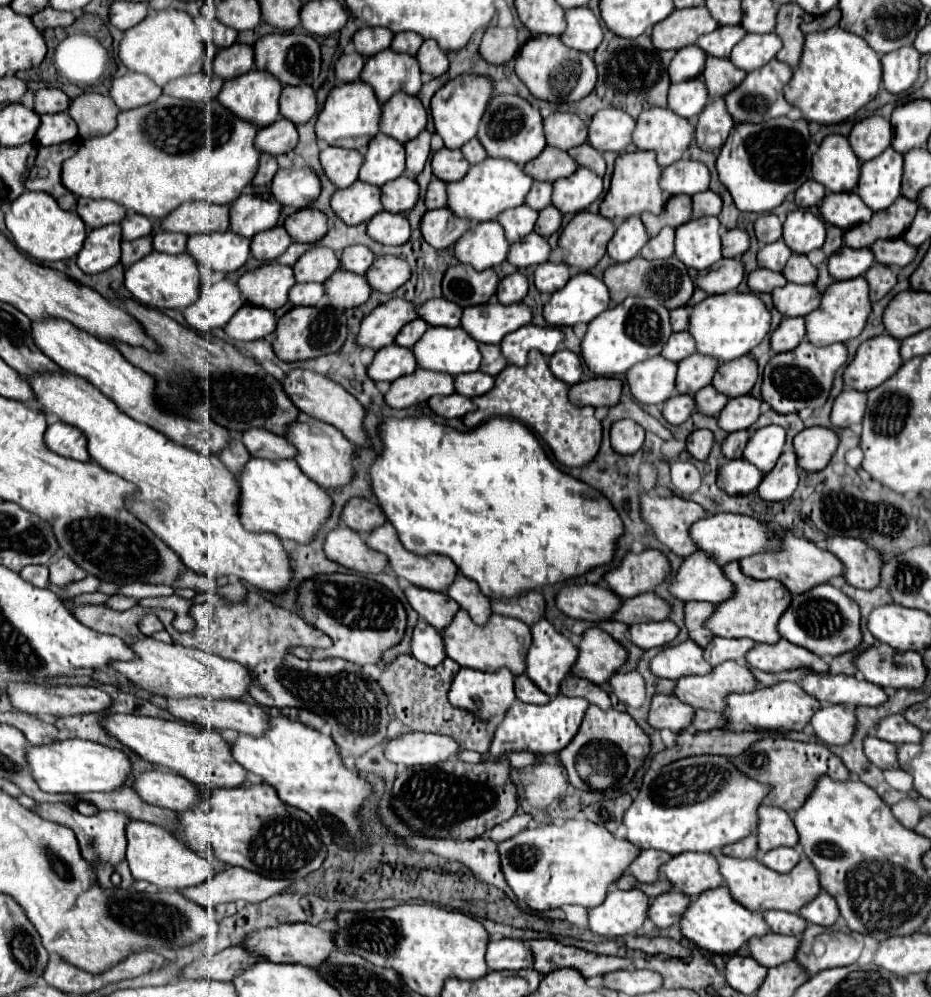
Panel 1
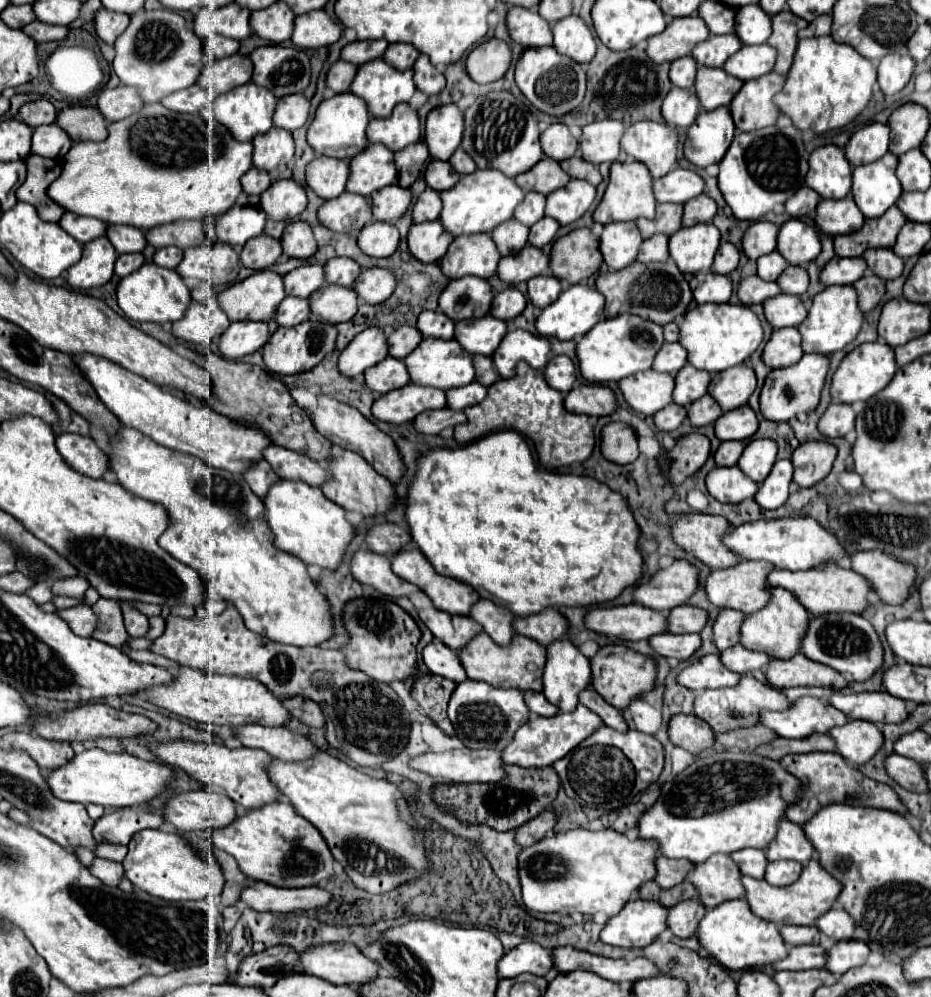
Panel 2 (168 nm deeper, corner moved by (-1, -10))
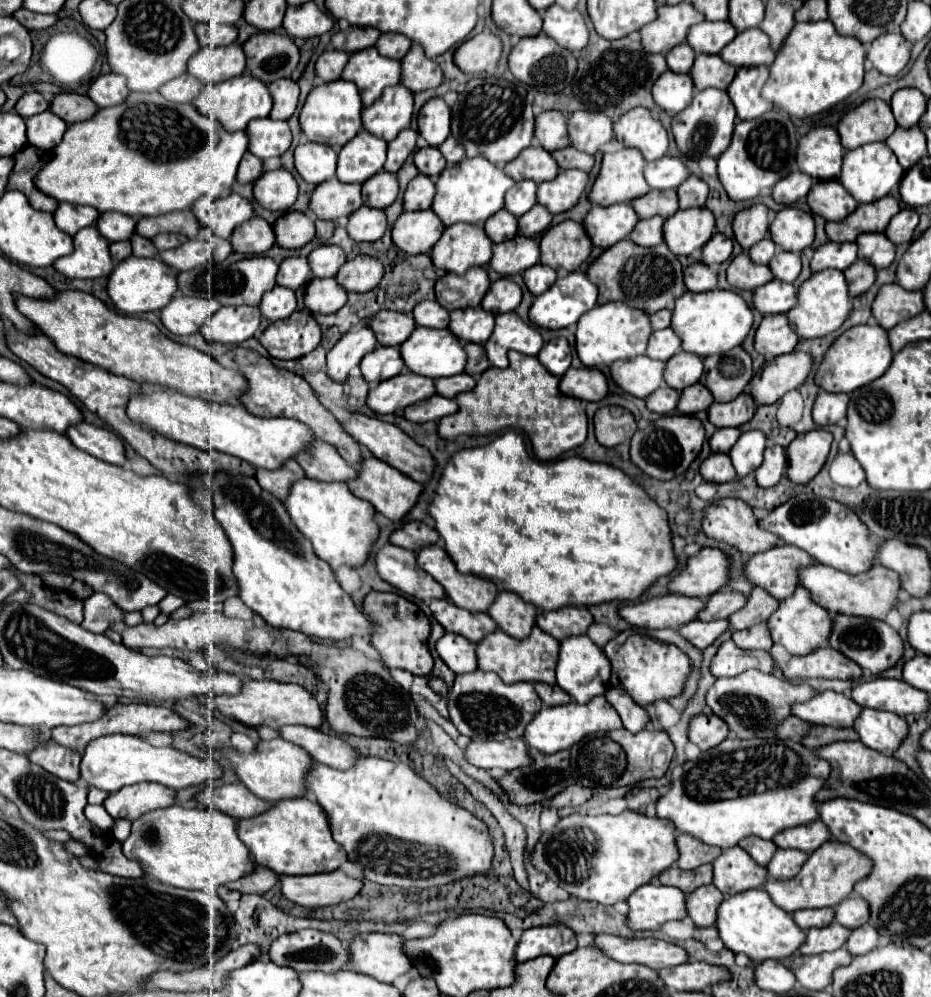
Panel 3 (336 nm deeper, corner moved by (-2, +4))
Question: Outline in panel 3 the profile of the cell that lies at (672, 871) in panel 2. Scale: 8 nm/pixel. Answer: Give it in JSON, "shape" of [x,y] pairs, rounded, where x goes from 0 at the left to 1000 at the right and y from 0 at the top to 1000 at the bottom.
{"shape":[[[738,837],[727,839],[727,853],[729,853],[727,869],[731,873],[744,873],[753,867],[766,865],[774,857],[774,851],[759,849],[753,843],[749,843],[744,839],[738,839]]]}

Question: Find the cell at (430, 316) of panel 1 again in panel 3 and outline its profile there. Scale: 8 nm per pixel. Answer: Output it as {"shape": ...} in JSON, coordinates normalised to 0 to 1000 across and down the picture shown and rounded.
{"shape":[[[454,301],[444,309],[446,323],[456,329],[480,329],[482,313],[469,305],[469,301]]]}

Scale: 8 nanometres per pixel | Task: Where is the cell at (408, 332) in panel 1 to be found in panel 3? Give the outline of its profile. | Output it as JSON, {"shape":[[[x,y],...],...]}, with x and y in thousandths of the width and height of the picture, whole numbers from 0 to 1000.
{"shape":[[[411,311],[398,319],[398,331],[403,333],[407,345],[431,347],[446,331],[446,321],[441,315]]]}

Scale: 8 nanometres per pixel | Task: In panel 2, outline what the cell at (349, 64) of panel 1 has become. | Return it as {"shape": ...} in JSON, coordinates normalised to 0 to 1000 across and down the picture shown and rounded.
{"shape":[[[363,60],[354,66],[352,74],[350,74],[350,86],[357,88],[361,94],[365,92],[374,92],[376,90],[376,84],[378,84],[378,78],[382,76],[382,66],[369,62],[369,60]]]}

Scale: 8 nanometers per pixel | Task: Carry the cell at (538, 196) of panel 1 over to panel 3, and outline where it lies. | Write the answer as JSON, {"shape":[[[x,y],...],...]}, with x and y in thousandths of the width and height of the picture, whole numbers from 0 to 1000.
{"shape":[[[570,181],[555,183],[545,195],[542,195],[542,209],[551,217],[566,215],[577,205],[577,185]]]}

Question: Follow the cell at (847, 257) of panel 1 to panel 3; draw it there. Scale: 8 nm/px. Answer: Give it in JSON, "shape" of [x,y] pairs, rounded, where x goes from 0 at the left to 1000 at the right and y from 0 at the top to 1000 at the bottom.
{"shape":[[[888,243],[875,251],[875,257],[871,259],[871,271],[882,273],[888,269],[899,269],[908,271],[921,261],[921,245],[910,243],[910,245],[899,245],[899,243]]]}

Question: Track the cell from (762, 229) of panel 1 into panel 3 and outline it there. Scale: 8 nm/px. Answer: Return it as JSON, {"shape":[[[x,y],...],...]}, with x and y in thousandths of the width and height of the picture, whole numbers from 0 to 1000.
{"shape":[[[809,205],[807,209],[796,211],[787,221],[787,231],[792,243],[802,253],[809,245],[826,237],[826,209],[820,205]]]}

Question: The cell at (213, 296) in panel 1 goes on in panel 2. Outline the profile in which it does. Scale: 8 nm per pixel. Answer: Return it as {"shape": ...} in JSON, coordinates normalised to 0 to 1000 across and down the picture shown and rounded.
{"shape":[[[232,301],[204,303],[198,317],[185,325],[185,335],[202,345],[226,345],[247,327],[245,317]]]}

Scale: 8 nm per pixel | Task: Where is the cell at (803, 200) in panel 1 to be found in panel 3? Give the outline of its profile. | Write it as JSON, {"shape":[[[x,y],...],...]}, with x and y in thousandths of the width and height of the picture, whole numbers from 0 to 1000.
{"shape":[[[854,171],[852,175],[843,177],[843,181],[837,181],[830,189],[830,199],[832,203],[841,205],[841,207],[850,207],[856,201],[865,199],[869,195],[873,187],[873,179],[869,175],[863,175],[858,171]]]}

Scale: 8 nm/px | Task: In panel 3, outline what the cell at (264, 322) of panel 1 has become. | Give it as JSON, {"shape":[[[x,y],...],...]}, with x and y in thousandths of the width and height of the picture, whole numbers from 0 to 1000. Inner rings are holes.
{"shape":[[[240,307],[235,309],[218,329],[218,337],[227,343],[259,345],[278,331],[280,311],[270,307]],[[224,331],[224,337],[222,337]]]}

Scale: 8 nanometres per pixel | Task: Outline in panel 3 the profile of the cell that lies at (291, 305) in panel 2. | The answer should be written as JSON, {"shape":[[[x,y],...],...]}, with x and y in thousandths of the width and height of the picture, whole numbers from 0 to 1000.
{"shape":[[[295,287],[293,291],[285,293],[278,311],[280,311],[282,319],[295,323],[295,321],[310,319],[315,315],[317,307],[319,307],[317,293],[310,289],[304,289],[304,287]]]}

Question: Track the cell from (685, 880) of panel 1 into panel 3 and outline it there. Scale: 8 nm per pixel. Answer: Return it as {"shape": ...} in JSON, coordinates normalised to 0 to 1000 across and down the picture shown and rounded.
{"shape":[[[779,851],[770,863],[766,863],[766,887],[779,899],[817,891],[824,881],[824,873],[796,851]]]}

